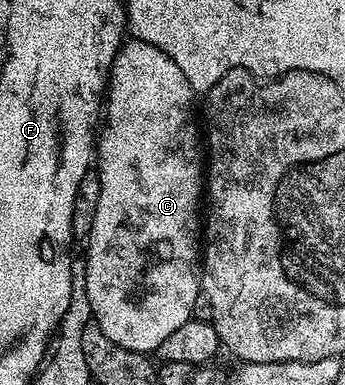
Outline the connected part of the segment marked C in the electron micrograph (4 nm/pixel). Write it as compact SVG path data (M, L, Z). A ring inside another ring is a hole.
M136 37L124 41L111 69L111 77L105 95L105 125L97 138L97 173L101 180L101 197L97 200L97 216L93 216L93 228L85 239L85 245L87 245L85 284L91 305L91 317L99 325L101 332L105 332L105 336L109 336L109 340L113 340L113 344L121 344L121 348L129 348L146 355L158 351L164 340L168 336L173 336L173 331L176 328L181 328L181 324L185 324L192 318L193 303L197 301L197 296L201 293L201 199L205 194L205 154L201 149L200 131L199 134L195 131L195 122L191 119L191 97L193 97L193 91L189 80L185 80L185 72L181 72L181 68L177 68L177 64L173 64L173 60L169 60L169 56L165 56L165 52L161 52L161 48L148 42L142 42L140 38ZM117 242L131 242L129 244L131 258L105 258L107 250L111 250L111 246ZM155 242L157 242L157 250L163 252L169 248L175 252L173 262L165 264L163 268L155 268L151 264L153 258L149 254L155 252ZM107 262L123 262L123 268L107 270L107 268L103 268L103 266L107 266Z

